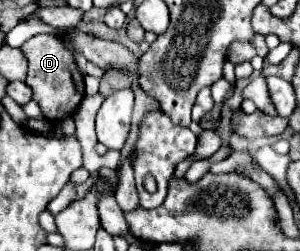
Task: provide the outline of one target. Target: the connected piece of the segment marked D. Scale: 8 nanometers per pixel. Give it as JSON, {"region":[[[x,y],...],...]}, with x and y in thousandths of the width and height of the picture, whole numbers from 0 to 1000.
{"region":[[[127,135],[73,183],[80,223],[93,231],[93,311],[87,335],[107,351],[107,398],[120,398],[167,486],[207,478],[220,454],[240,454],[267,398],[280,390],[280,319],[240,215],[213,191],[207,159],[187,135]]]}

